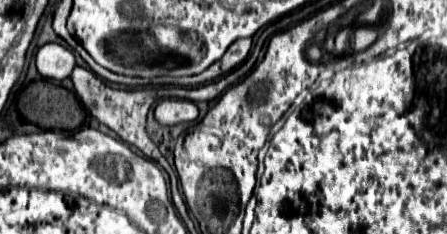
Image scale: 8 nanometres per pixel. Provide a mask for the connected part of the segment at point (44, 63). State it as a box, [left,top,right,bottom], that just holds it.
[36,43,76,81]

